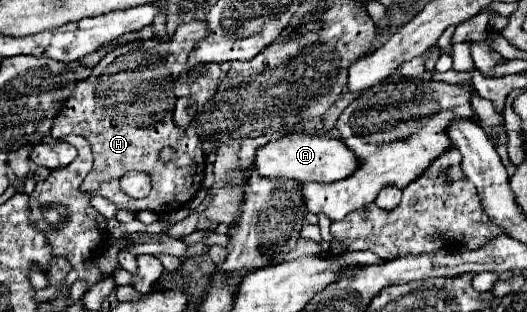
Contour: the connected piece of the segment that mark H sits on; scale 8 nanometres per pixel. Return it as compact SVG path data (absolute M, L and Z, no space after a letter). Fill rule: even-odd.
M194 20L182 24L170 40L180 42L180 52L168 54L168 58L160 64L152 64L132 72L82 80L72 90L72 96L64 100L50 130L50 136L62 138L66 134L80 134L90 142L94 166L80 184L84 192L88 192L90 196L104 196L114 202L116 208L126 208L130 212L152 210L156 214L174 212L196 196L206 170L206 158L200 146L202 140L195 128L178 128L172 120L172 114L176 104L174 100L178 100L180 96L194 96L201 109L212 98L212 94L216 94L222 74L218 64L204 64L194 70L184 68L188 54L206 34L208 28L204 22ZM166 146L174 150L174 158L170 162L160 162L160 152ZM130 170L146 172L152 178L152 190L144 200L134 200L120 190L120 178Z

